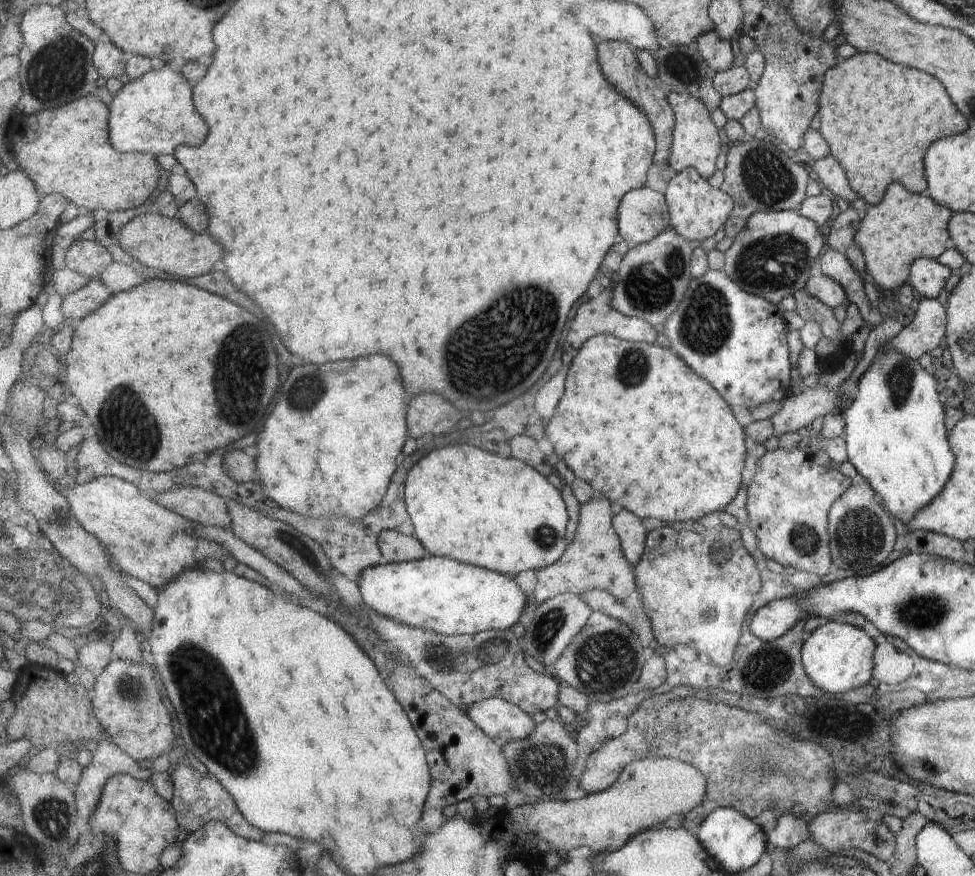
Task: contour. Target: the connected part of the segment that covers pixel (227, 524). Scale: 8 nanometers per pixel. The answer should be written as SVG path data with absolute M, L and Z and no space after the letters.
M202 486L175 488L161 492L153 500L201 525L219 526L225 530L233 526L226 499Z

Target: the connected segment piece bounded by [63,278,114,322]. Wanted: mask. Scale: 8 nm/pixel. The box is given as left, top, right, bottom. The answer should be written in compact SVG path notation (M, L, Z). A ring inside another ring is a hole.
M93 278L81 290L63 297L63 316L67 322L73 322L73 318L75 320L87 318L91 313L99 310L113 295L107 284Z

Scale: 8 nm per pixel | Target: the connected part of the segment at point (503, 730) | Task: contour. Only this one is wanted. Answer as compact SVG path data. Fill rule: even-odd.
M497 697L472 704L467 713L481 730L502 746L529 738L537 726L523 708Z

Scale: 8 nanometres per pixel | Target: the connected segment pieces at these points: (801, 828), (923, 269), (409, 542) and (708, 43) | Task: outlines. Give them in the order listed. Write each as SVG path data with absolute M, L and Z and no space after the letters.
M777 814L775 828L766 832L769 847L780 850L789 850L799 842L809 838L809 830L800 816L792 814Z
M917 258L910 263L907 283L916 299L936 299L952 273L950 268L939 264L936 259Z
M391 529L380 534L380 549L389 563L419 561L431 555L416 536Z
M711 31L697 37L697 52L701 54L703 62L713 74L723 72L733 64L733 52L731 52L730 42L721 40L715 32Z

